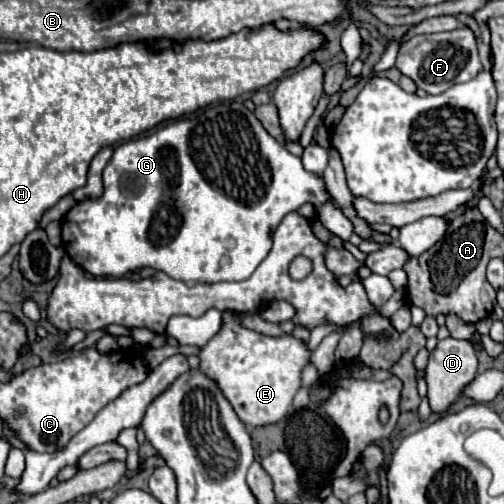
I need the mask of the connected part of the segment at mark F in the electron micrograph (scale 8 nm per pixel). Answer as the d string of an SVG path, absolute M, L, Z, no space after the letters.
M458 27L458 29L446 31L446 33L416 35L410 41L400 45L396 67L426 93L430 93L430 95L444 93L452 85L472 79L482 69L482 63L478 57L476 35L472 33L470 27Z

